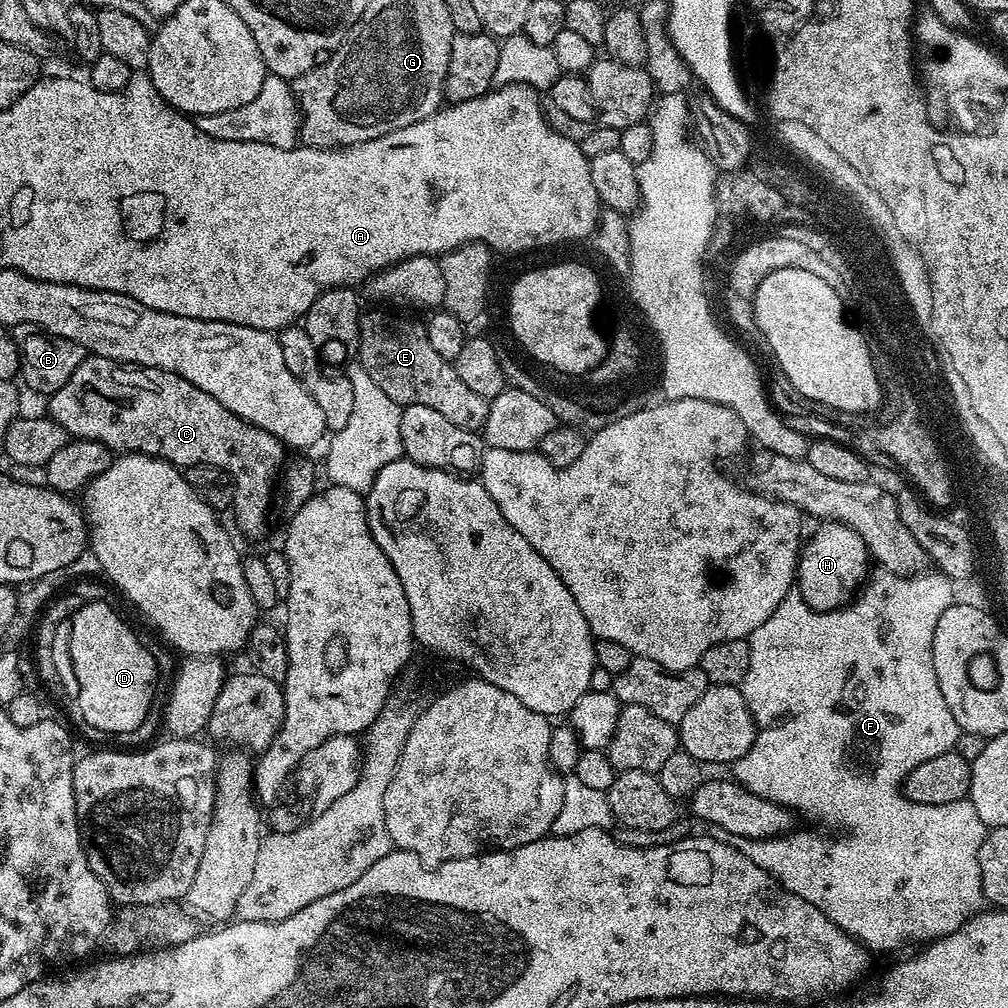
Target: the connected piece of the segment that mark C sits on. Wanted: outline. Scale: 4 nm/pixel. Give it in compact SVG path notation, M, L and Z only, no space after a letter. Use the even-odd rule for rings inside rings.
M88 354L78 366L78 370L74 370L74 374L66 378L66 386L47 397L46 404L47 415L54 422L58 422L58 426L65 428L69 437L93 440L106 445L116 454L141 452L144 456L157 456L158 459L168 460L181 469L193 468L196 464L221 468L232 477L236 485L234 513L236 512L236 524L240 527L241 534L256 540L267 530L272 479L275 476L277 479L285 463L286 445L274 434L247 424L245 420L238 418L238 414L226 410L226 406L222 406L218 398L210 398L206 390L198 390L198 386L186 382L186 378L157 368L125 366L118 360Z

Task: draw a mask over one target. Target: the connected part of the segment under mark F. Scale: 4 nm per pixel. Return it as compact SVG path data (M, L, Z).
M883 570L874 572L867 577L862 591L855 599L839 608L831 608L829 612L812 611L799 591L793 590L785 600L778 602L778 610L774 610L774 614L770 614L770 618L766 618L766 622L762 622L762 626L752 632L750 670L746 670L742 691L744 701L752 711L756 742L752 749L745 756L738 757L730 768L737 784L770 802L791 808L793 813L799 815L801 812L812 820L836 820L837 826L844 831L844 836L838 837L837 840L819 836L816 832L796 830L787 836L777 836L774 840L740 840L738 847L741 854L770 873L781 888L818 906L818 910L822 910L826 918L833 920L842 931L859 940L865 949L873 953L892 952L903 944L914 943L915 940L931 942L939 937L949 936L951 932L967 924L972 917L980 915L986 904L980 877L980 851L986 835L986 825L982 818L978 818L978 810L974 810L974 806L967 799L942 806L910 802L902 791L904 780L910 770L914 770L914 766L922 766L922 762L930 762L930 758L938 758L938 754L953 751L957 747L956 739L961 739L962 736L958 722L954 722L954 714L950 714L950 706L946 706L946 698L942 698L932 661L932 643L938 618L942 618L944 611L954 603L953 581L938 570L928 570L913 576L895 576L894 573Z

